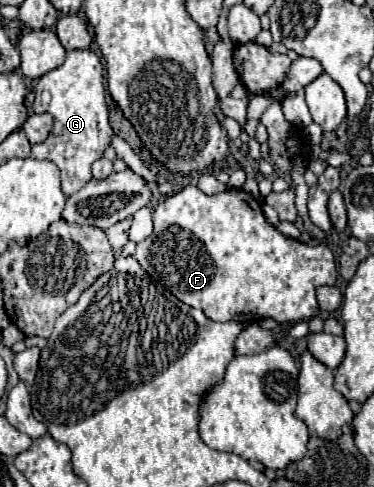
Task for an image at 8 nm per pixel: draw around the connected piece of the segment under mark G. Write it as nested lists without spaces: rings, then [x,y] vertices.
[[[69,50],[61,66],[35,82],[33,110],[37,114],[49,112],[55,118],[55,124],[49,138],[33,146],[31,156],[37,160],[51,160],[59,166],[65,194],[81,190],[91,180],[91,164],[103,156],[113,134],[107,120],[101,58],[93,50]]]

